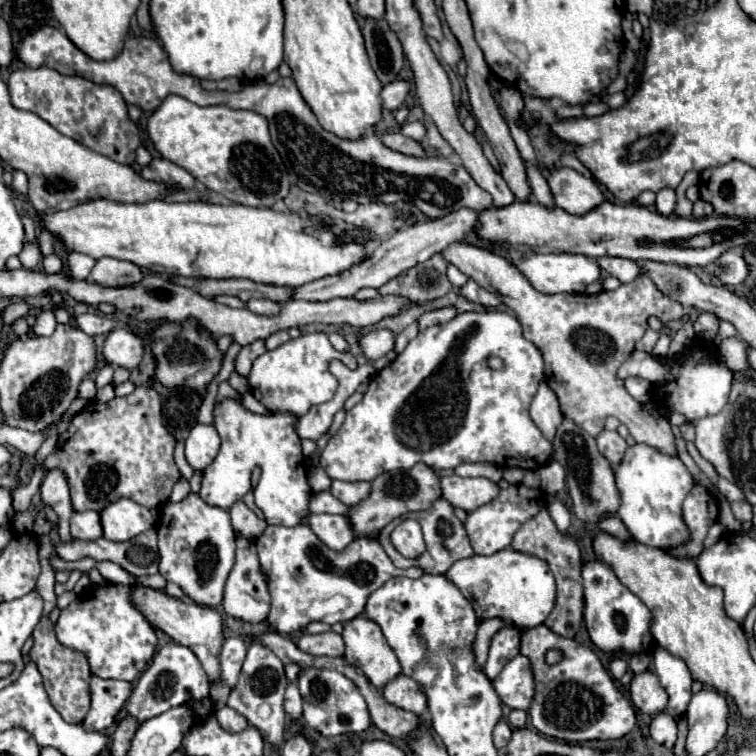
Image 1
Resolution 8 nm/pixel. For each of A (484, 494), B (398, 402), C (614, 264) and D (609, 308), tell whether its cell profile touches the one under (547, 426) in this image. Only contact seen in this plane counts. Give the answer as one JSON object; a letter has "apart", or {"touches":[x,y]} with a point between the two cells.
{"A":"apart","B":{"touches":[533,419]},"C":"apart","D":{"touches":[555,396]}}

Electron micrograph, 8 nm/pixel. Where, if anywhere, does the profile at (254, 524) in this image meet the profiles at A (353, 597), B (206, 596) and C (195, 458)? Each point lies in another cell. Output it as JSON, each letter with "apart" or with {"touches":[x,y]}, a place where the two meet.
{"A":{"touches":[262,534]},"B":{"touches":[231,523]},"C":"apart"}

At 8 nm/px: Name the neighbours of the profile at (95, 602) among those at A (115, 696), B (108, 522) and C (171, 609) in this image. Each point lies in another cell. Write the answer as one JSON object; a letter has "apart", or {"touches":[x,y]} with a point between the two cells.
{"A":{"touches":[112,678]},"B":"apart","C":{"touches":[140,609]}}

